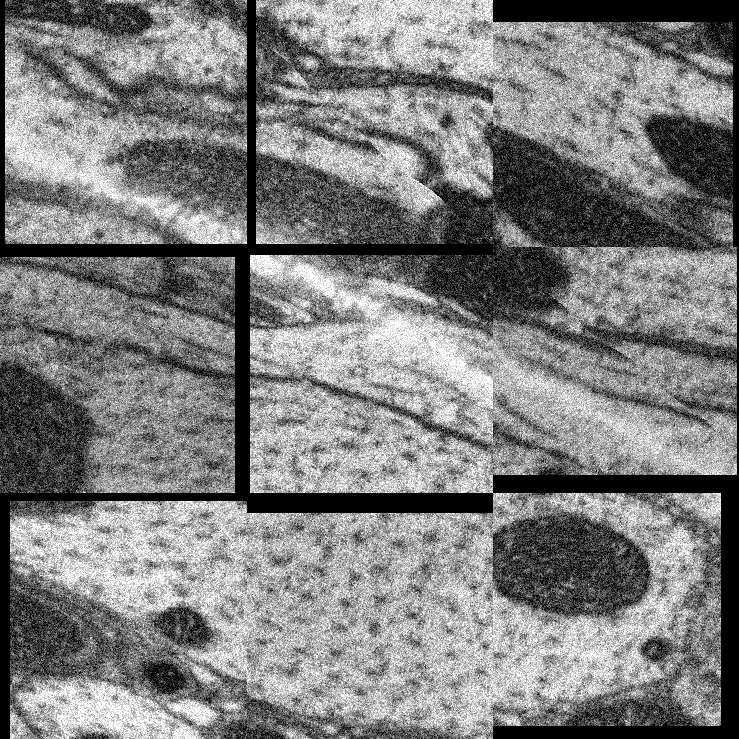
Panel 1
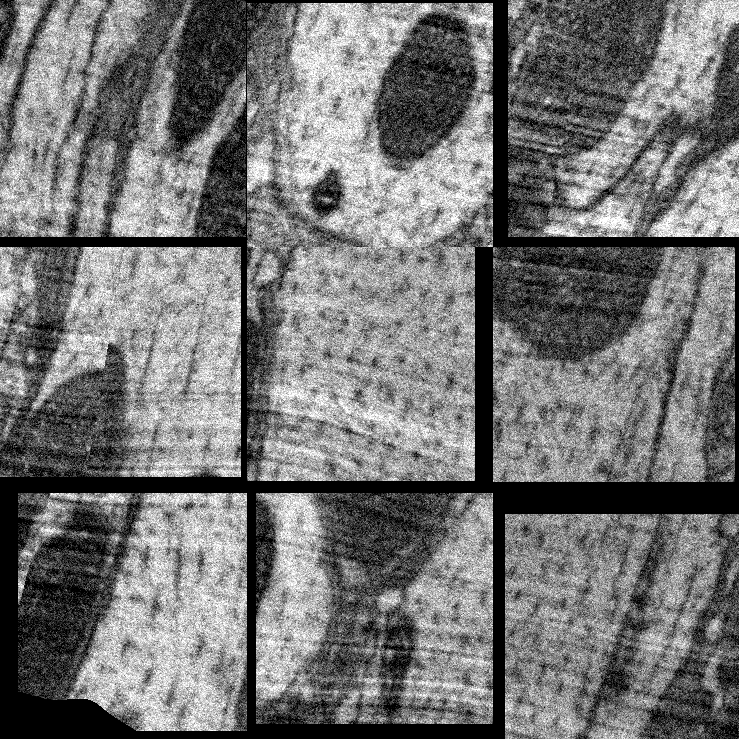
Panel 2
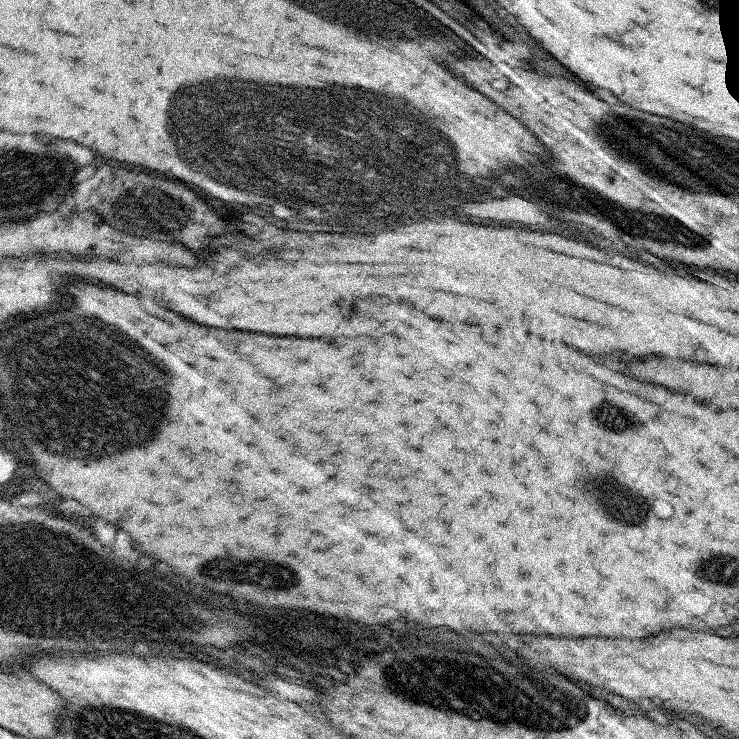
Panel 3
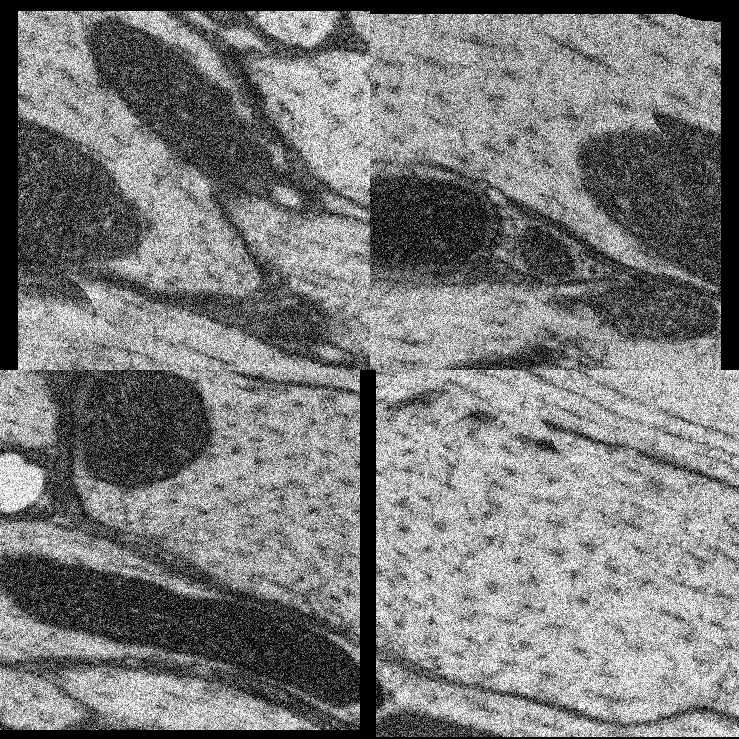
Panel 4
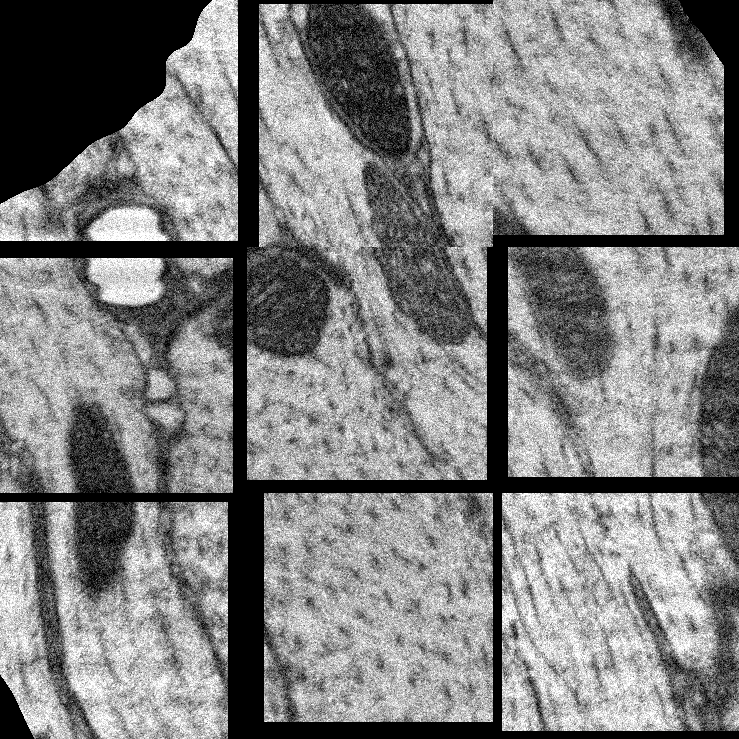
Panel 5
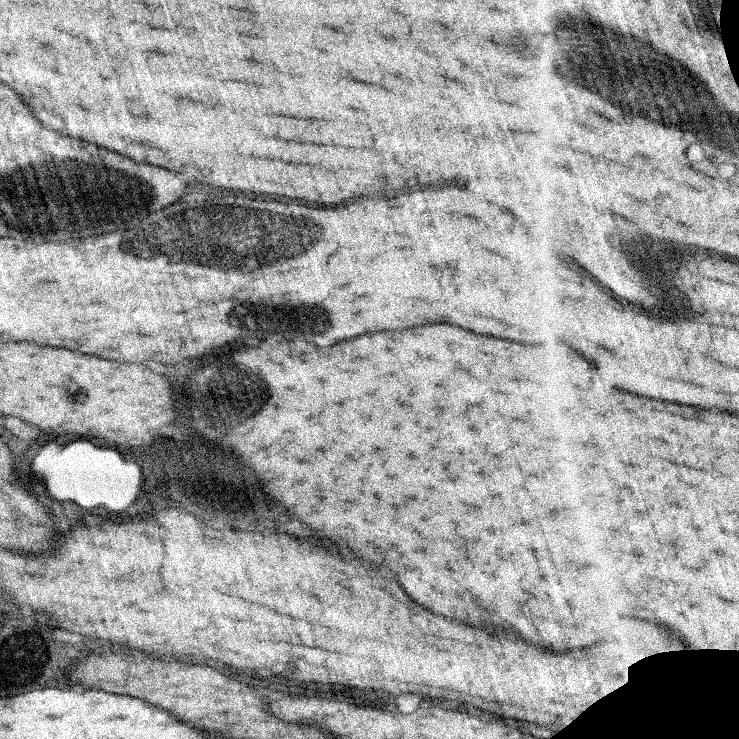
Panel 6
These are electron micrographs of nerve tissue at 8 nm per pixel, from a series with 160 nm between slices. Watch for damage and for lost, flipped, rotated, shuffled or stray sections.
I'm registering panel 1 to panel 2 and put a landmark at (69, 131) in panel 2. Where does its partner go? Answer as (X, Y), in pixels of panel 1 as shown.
(654, 415)

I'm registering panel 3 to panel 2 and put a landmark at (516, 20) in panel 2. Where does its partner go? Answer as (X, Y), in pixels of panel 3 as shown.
(274, 210)

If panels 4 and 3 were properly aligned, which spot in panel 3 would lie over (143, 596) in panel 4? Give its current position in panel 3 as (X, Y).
(152, 587)

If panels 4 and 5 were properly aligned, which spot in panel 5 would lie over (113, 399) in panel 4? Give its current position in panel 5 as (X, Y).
(290, 242)

